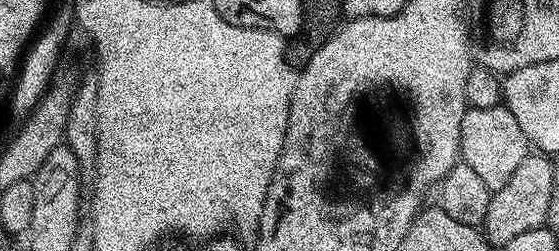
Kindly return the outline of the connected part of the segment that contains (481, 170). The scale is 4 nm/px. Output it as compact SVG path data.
M500 105L481 109L480 107L468 106L465 117L461 121L461 152L462 162L469 165L469 169L477 172L481 181L489 185L491 192L501 189L513 172L520 167L521 161L529 154L529 144L525 133L521 133L521 125L517 125L517 117L507 106Z

